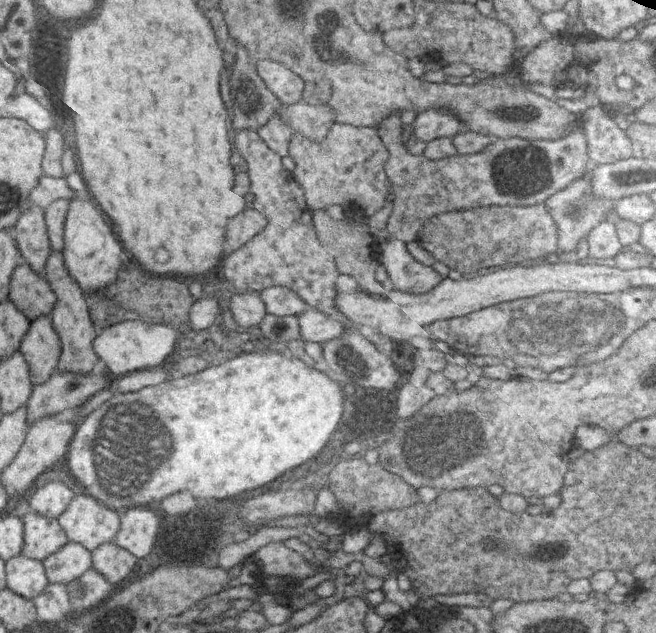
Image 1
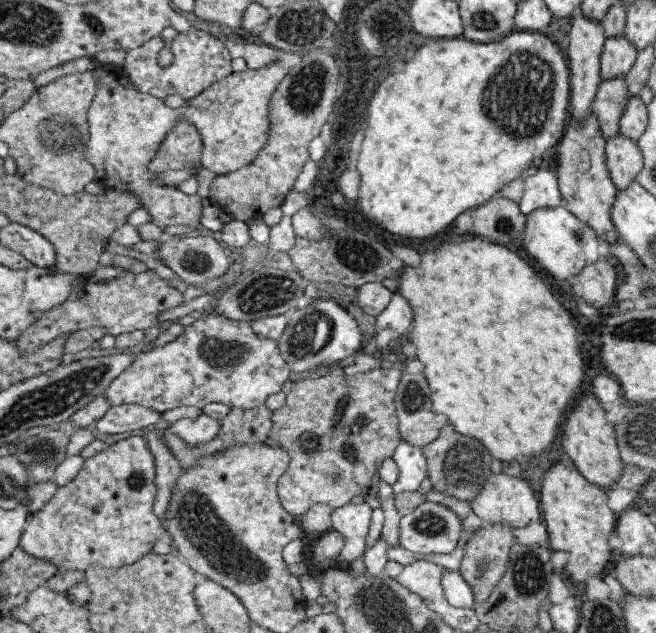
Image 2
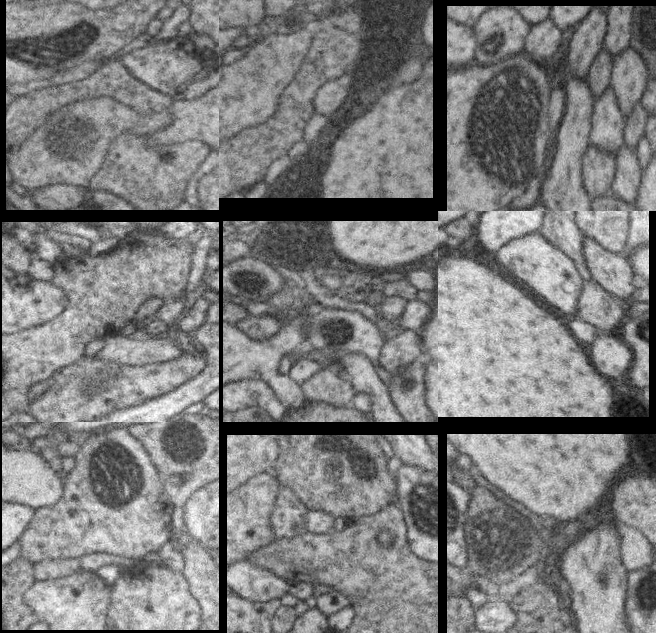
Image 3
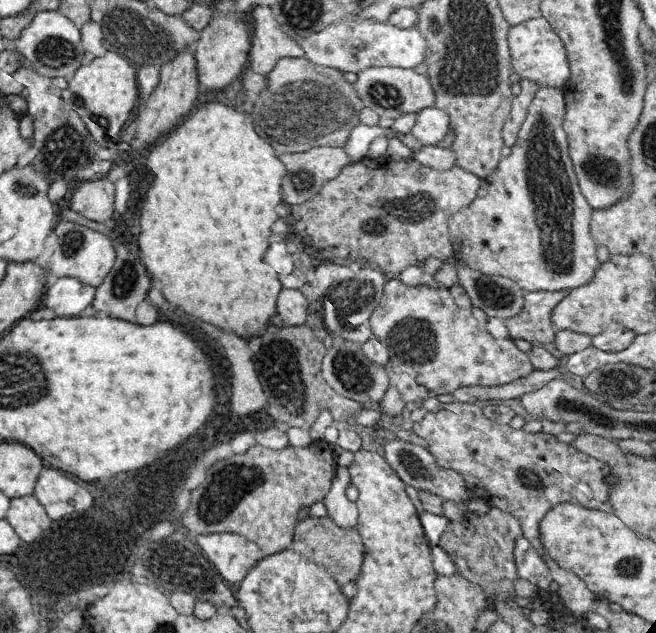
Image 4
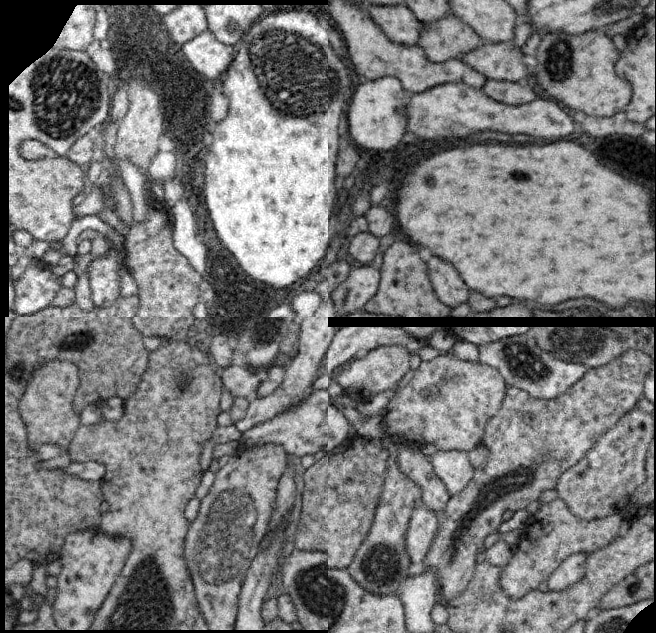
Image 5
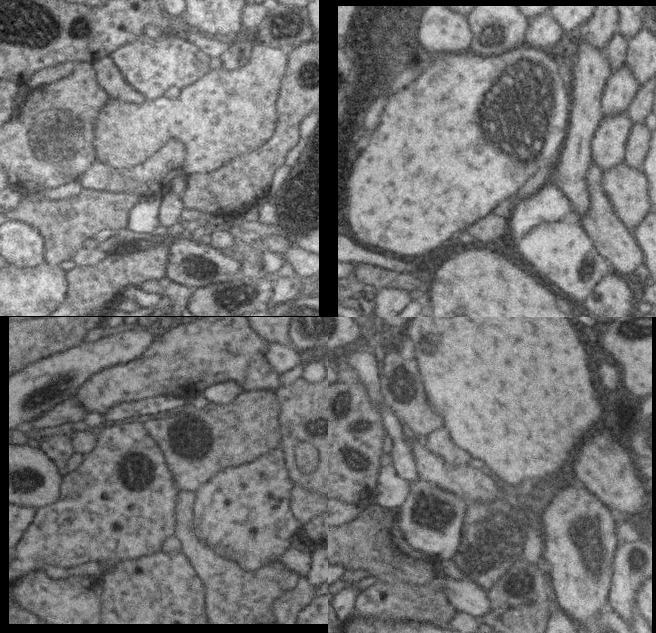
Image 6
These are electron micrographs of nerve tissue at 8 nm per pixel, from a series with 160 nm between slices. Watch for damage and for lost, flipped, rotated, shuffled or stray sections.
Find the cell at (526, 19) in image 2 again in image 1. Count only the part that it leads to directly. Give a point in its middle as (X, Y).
(53, 499)

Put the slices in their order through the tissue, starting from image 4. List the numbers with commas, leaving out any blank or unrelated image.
4, 2, 6, 3, 5, 1

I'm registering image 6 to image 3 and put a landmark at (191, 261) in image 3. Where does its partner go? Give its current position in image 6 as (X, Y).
(180, 253)

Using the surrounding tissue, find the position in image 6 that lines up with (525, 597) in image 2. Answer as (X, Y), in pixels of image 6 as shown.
(520, 597)

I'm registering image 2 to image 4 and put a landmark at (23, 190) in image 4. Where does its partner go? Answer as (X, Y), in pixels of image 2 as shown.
(650, 234)

